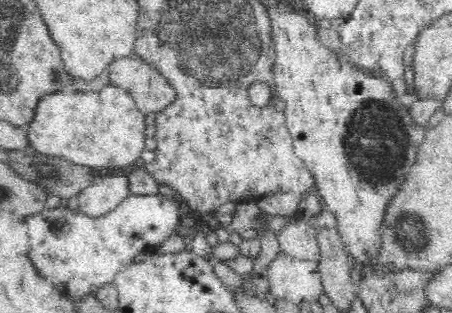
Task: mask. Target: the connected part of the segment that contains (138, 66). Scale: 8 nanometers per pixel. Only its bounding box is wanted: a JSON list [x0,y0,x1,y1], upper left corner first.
[107,52,174,115]

